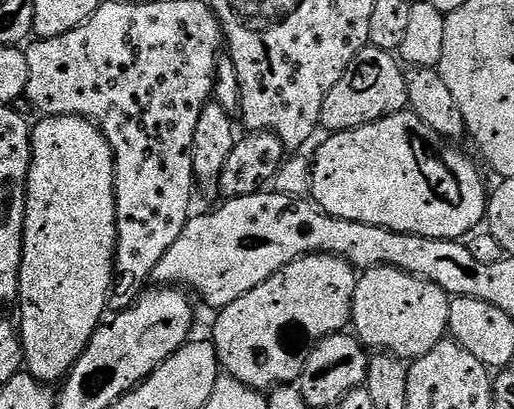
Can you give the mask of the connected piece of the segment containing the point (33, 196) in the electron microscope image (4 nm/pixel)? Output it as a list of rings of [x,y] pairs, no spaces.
[[[76,116],[43,117],[34,122],[30,136],[30,171],[26,177],[26,215],[22,233],[22,259],[20,260],[20,288],[16,309],[22,313],[20,337],[25,373],[31,374],[38,382],[58,384],[69,374],[76,360],[88,348],[92,336],[103,325],[108,314],[108,303],[114,285],[114,257],[118,251],[118,217],[116,216],[116,192],[114,191],[114,153],[108,140],[94,123],[87,118]]]

